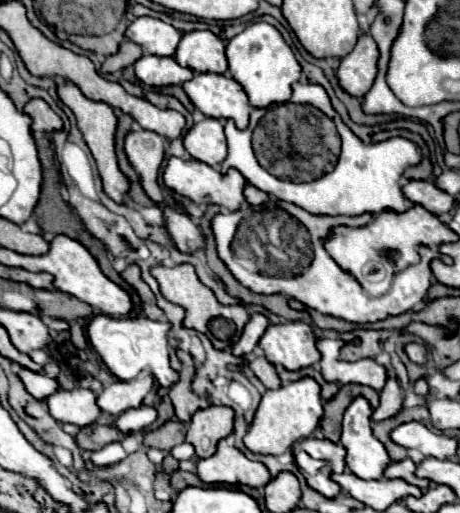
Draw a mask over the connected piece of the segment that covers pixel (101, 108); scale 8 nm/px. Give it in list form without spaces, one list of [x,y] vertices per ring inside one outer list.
[[[69,81],[63,83],[63,85],[57,85],[57,95],[73,111],[73,115],[77,119],[77,127],[79,127],[79,131],[83,135],[83,141],[91,149],[91,155],[93,155],[93,159],[97,163],[97,171],[99,171],[99,177],[103,181],[103,191],[111,199],[121,203],[123,195],[129,189],[129,181],[127,181],[127,177],[117,167],[117,157],[115,157],[115,127],[117,127],[117,117],[113,113],[113,107],[107,105],[107,103],[99,103],[99,101],[87,99],[81,93],[81,89],[77,85],[69,83]]]

